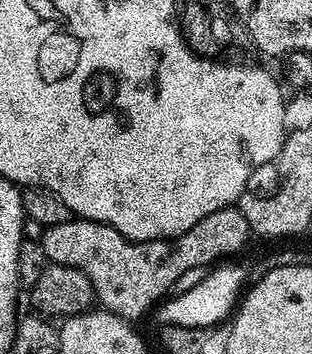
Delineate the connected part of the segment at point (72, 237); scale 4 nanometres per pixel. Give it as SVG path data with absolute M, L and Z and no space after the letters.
M236 205L203 216L195 228L178 238L160 238L154 242L132 242L107 224L76 216L67 220L67 224L44 227L42 234L45 235L40 235L39 241L46 259L83 272L91 282L96 301L110 314L126 320L134 320L140 314L148 315L184 274L200 266L209 268L222 260L232 259L232 254L239 253L251 239L247 220Z

